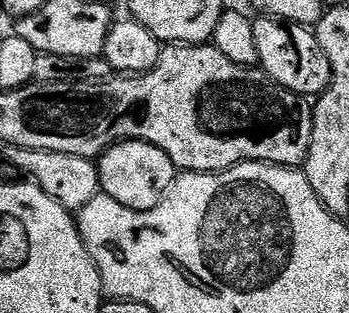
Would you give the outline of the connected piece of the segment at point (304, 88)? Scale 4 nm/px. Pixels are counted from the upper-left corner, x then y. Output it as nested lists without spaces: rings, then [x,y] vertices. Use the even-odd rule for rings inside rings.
[[[259,16],[254,21],[254,30],[258,65],[262,72],[270,76],[271,81],[280,83],[280,87],[307,99],[318,98],[328,88],[332,79],[332,67],[313,28],[281,21],[275,17]]]

